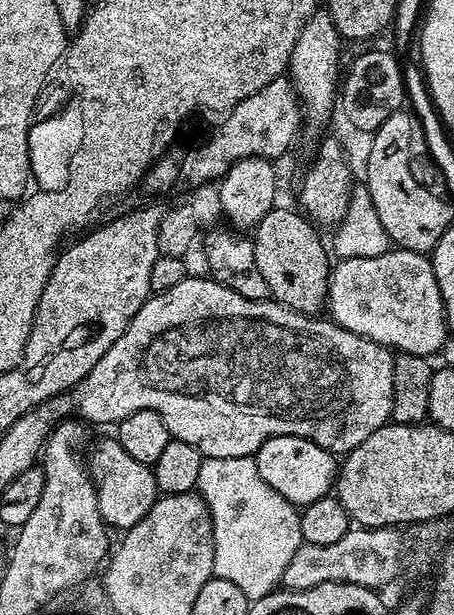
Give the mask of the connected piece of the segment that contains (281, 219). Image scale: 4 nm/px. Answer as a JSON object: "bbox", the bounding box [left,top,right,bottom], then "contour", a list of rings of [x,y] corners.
{"bbox":[255,204,333,316],"contour":[[[283,204],[276,205],[255,225],[255,258],[274,301],[298,314],[315,316],[326,307],[327,280],[331,277],[333,262],[327,259],[327,250],[319,239],[320,231],[298,209],[295,210],[286,210]]]}

